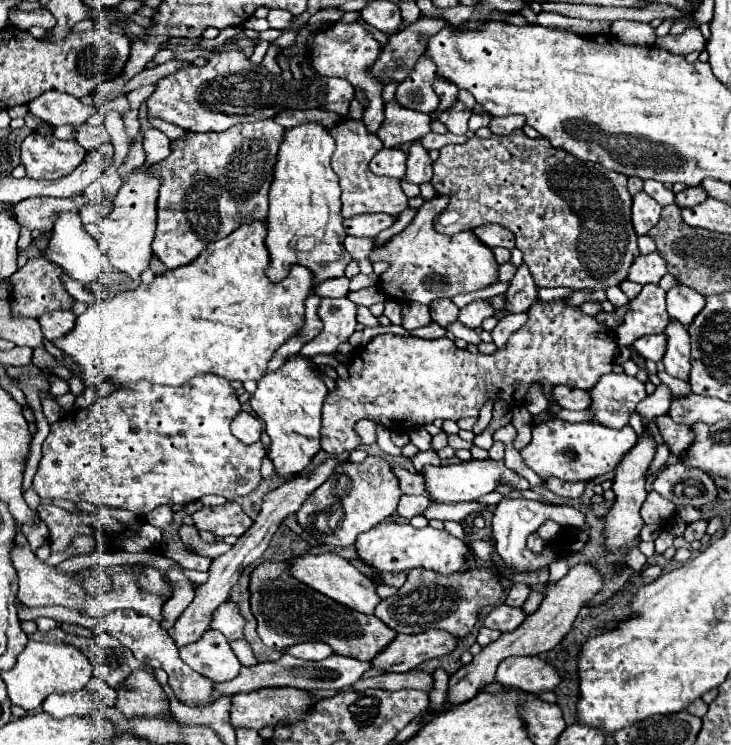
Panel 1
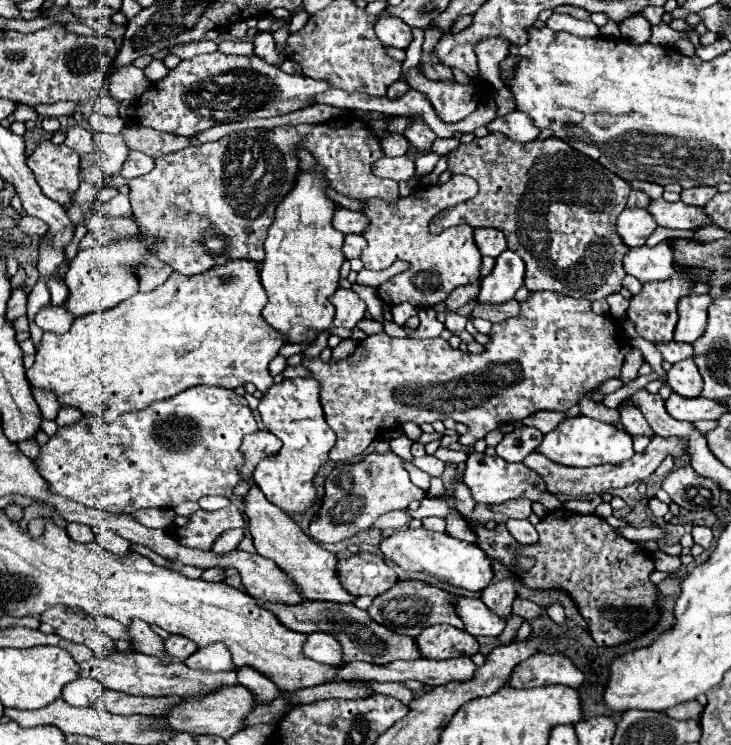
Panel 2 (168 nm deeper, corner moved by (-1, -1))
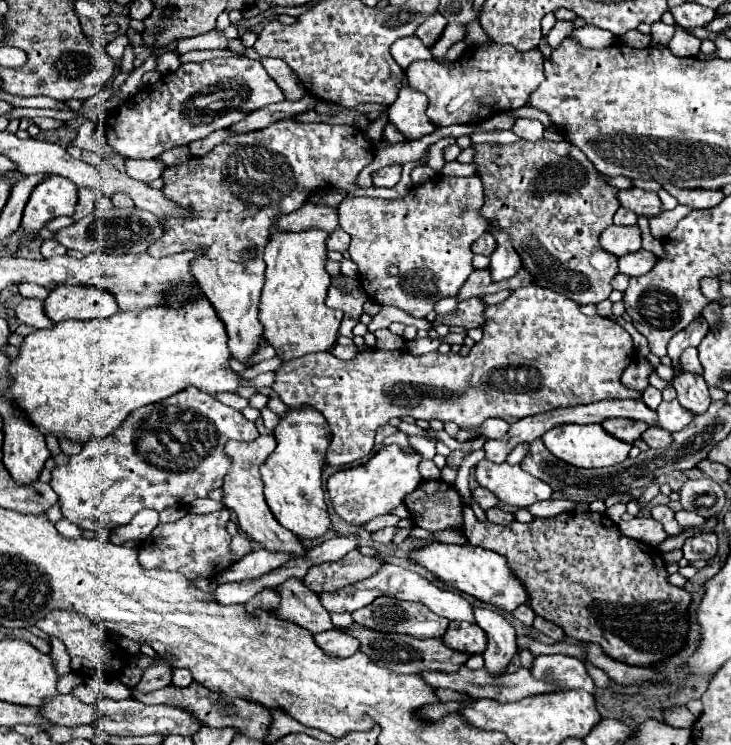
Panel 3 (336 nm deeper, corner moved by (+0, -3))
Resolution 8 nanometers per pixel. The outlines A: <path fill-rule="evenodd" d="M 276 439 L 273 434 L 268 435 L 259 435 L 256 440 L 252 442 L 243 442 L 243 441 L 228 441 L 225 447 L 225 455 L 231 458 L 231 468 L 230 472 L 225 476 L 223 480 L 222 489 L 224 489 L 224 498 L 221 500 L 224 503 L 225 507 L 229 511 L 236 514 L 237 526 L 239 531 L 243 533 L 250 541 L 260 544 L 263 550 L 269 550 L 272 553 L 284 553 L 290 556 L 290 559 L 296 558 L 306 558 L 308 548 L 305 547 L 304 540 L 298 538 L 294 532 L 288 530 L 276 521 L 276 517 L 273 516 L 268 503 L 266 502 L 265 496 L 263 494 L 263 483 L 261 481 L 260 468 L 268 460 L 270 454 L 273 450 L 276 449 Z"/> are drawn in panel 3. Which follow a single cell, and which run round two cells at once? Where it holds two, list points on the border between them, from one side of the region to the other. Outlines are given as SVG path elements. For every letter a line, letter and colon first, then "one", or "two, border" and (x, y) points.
A: one

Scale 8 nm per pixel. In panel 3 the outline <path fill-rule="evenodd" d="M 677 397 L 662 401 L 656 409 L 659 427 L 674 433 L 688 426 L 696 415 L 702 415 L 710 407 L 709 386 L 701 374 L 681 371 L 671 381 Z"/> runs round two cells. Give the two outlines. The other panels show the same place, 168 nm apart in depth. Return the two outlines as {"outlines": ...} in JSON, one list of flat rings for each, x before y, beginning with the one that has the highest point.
{"outlines":[[[681,371,675,374,671,385,677,392,677,402,680,402,685,410,702,415,710,407,709,386,701,374]],[[676,399,671,401,662,401,656,409,659,427,668,432,674,433,688,426,696,418,694,412,685,410]]]}

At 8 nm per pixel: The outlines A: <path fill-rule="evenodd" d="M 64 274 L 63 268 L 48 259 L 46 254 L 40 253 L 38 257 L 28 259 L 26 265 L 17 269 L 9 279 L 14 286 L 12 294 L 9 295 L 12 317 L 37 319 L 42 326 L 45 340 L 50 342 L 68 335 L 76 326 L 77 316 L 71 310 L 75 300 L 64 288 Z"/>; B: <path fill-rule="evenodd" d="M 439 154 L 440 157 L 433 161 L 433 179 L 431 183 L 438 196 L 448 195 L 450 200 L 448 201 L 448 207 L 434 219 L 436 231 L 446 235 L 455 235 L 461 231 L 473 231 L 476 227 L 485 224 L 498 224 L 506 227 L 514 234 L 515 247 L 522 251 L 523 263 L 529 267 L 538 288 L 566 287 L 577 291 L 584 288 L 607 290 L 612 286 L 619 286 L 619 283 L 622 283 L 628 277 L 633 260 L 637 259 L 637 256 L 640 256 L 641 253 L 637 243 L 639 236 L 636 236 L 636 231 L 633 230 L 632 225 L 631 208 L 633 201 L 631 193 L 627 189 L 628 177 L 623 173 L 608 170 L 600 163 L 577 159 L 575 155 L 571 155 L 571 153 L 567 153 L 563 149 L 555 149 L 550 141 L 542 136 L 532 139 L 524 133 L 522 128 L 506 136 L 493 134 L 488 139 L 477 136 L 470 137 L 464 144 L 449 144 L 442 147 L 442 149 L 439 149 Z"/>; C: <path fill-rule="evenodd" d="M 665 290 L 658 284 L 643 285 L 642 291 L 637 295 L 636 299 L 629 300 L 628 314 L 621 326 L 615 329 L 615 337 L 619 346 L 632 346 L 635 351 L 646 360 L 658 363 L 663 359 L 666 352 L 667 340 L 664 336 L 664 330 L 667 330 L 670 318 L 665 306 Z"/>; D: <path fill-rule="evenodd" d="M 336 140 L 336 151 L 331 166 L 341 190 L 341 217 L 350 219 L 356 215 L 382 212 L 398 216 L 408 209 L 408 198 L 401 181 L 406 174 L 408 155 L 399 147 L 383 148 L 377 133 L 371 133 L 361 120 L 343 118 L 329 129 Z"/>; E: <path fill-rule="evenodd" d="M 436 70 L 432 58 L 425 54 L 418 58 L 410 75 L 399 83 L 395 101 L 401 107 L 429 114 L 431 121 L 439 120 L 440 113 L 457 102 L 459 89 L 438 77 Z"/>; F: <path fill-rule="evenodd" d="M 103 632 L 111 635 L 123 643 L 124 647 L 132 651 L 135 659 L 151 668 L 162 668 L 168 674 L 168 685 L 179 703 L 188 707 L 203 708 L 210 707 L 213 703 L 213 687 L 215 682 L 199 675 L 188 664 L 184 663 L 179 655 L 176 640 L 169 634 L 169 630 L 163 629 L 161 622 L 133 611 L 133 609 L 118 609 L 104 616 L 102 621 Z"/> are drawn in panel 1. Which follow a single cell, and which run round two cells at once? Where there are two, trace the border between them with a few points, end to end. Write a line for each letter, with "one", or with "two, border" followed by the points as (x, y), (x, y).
A: two, border (70, 310), (51, 310), (45, 312), (37, 319)
B: one
C: two, border (662, 334), (645, 334), (639, 337), (633, 344)
D: two, border (382, 147), (369, 161), (369, 168), (376, 175), (392, 176), (399, 180)
E: two, border (437, 76), (433, 80), (432, 88), (437, 97), (438, 104), (429, 114)
F: one

